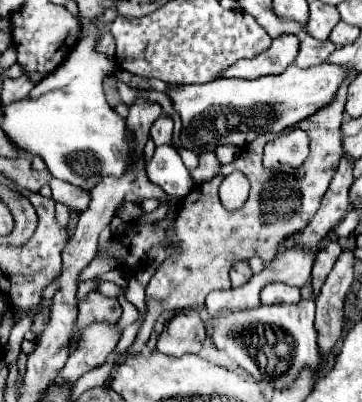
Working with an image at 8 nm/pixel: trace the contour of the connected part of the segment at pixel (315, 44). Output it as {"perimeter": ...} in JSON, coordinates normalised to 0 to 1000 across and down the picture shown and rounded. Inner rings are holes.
{"perimeter":[[[848,82],[826,107],[826,132],[820,132],[815,162],[848,172],[859,162],[898,157],[920,127],[925,127],[925,112],[914,102],[881,102]]]}

